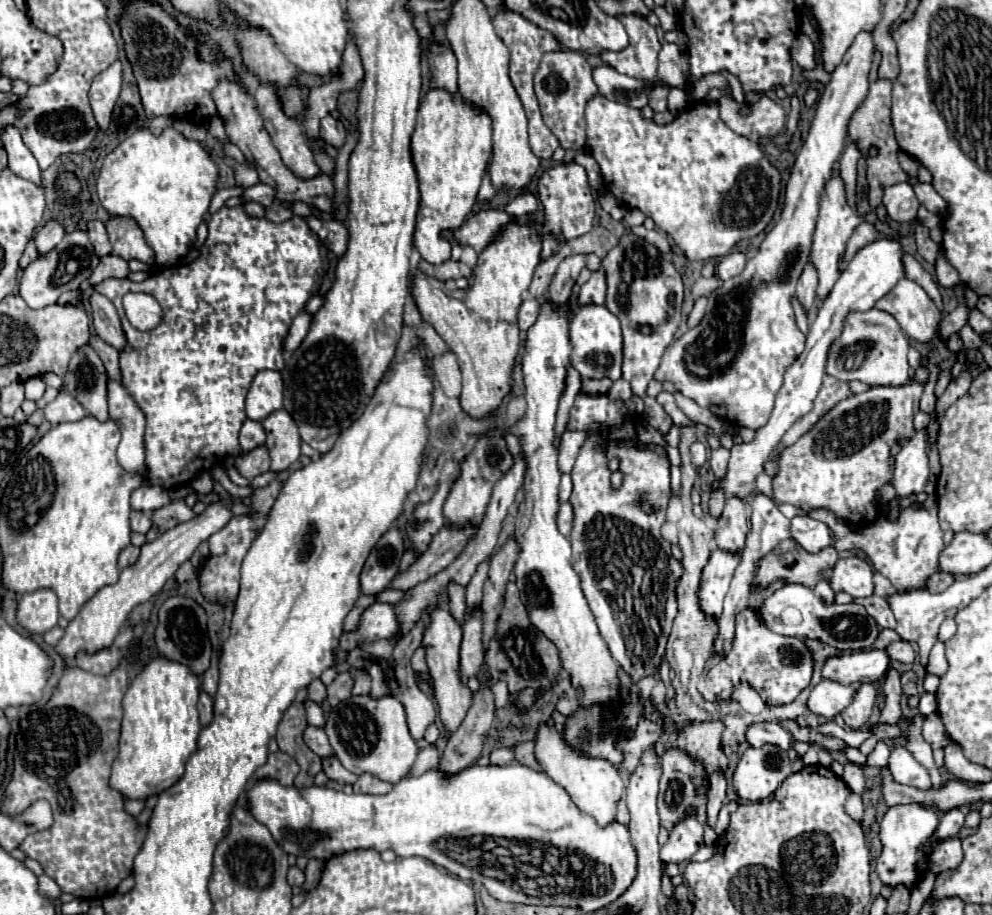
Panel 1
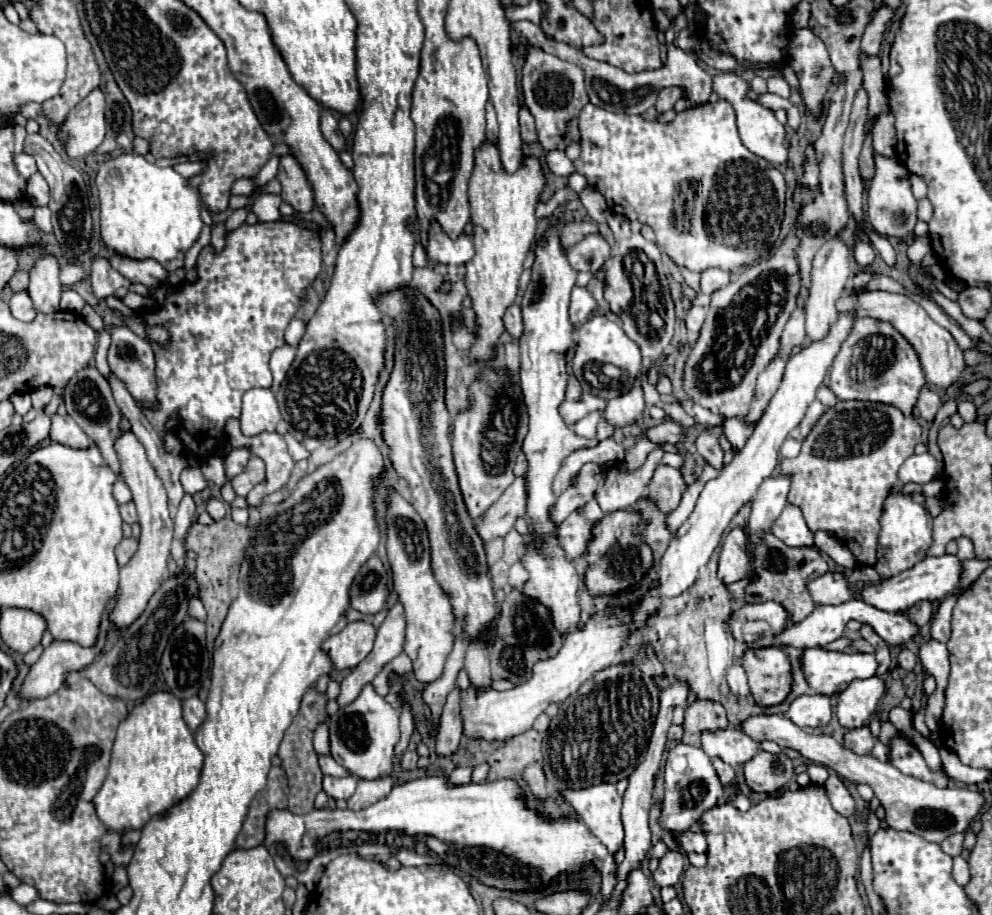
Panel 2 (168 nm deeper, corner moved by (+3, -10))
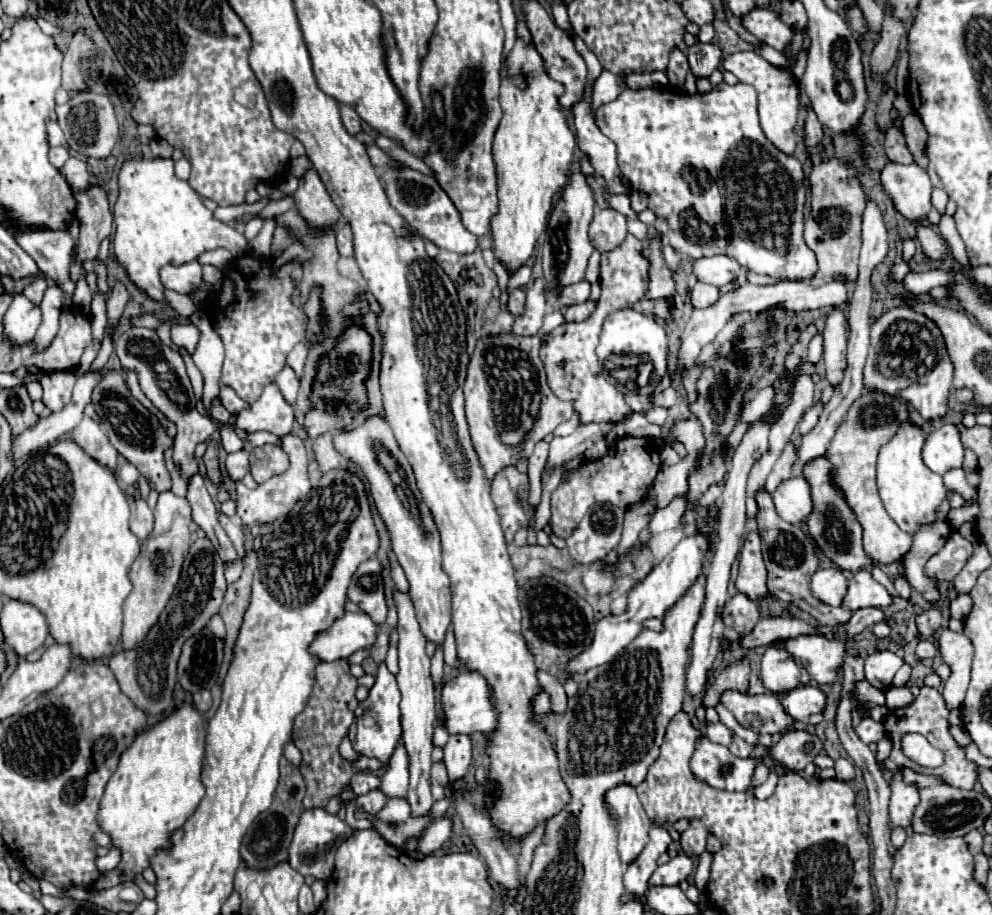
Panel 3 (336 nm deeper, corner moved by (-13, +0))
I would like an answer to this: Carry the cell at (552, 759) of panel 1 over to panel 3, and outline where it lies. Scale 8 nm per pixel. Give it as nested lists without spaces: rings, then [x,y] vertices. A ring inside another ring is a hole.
[[[620,783],[604,793],[604,803],[616,823],[622,863],[632,863],[648,843],[648,815],[632,785]]]

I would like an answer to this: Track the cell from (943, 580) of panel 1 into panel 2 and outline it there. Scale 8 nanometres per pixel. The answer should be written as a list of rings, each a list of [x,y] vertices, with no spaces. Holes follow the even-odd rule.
[[[920,601],[920,603],[916,603],[914,607],[908,609],[908,617],[918,627],[924,627],[926,623],[930,623],[932,615],[934,615],[934,609],[932,609],[932,603],[930,601]]]

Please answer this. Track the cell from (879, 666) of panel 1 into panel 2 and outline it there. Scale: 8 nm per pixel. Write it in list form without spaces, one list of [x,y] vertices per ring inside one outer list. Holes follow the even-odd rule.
[[[804,649],[802,673],[814,693],[832,695],[844,691],[850,681],[876,675],[876,659],[868,653],[840,653],[828,649]]]

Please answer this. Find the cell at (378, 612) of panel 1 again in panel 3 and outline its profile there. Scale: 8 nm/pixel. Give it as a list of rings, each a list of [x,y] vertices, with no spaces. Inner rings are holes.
[[[346,613],[324,633],[324,637],[316,639],[312,645],[312,653],[316,653],[322,661],[348,659],[360,649],[374,647],[378,637],[378,625],[366,613]]]

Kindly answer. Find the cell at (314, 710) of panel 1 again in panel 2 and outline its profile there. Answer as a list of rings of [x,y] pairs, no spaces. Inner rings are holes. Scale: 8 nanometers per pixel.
[[[324,723],[318,725],[314,733],[314,749],[318,755],[330,755],[330,741],[328,741],[328,727]]]

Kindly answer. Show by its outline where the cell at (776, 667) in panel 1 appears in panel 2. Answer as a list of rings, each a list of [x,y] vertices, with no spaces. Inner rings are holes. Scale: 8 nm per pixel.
[[[778,647],[750,649],[744,655],[744,671],[754,701],[760,707],[776,705],[786,699],[792,685],[790,661]]]

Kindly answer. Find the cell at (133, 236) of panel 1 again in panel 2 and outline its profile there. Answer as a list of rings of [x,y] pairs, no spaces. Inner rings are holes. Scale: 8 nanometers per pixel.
[[[112,255],[112,267],[120,271],[130,283],[142,283],[146,287],[158,287],[168,277],[168,271],[152,259],[136,261],[136,259]]]

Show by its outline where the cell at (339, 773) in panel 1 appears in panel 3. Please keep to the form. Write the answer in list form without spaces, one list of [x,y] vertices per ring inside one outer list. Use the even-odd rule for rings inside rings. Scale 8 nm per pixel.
[[[356,771],[348,783],[348,787],[356,793],[356,795],[364,795],[368,793],[368,789],[376,789],[376,785],[380,785],[380,779],[374,777],[372,773],[364,773],[364,771]]]

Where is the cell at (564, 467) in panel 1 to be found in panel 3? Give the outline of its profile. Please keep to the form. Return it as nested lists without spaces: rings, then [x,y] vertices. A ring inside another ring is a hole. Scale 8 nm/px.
[[[550,311],[544,317],[544,325],[538,335],[482,337],[470,357],[468,377],[464,383],[466,417],[474,449],[488,481],[506,467],[526,461],[532,455],[534,445],[542,441],[546,433],[552,433],[562,423],[562,417],[572,415],[572,401],[560,401],[550,391],[544,363],[540,359],[542,339],[562,323],[564,315],[560,311]]]

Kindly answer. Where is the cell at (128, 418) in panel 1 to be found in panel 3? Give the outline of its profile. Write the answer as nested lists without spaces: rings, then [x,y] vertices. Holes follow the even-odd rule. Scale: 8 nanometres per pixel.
[[[164,491],[158,495],[154,507],[154,531],[140,543],[140,555],[130,567],[132,591],[124,601],[124,631],[122,631],[122,647],[132,649],[132,645],[140,645],[144,633],[158,621],[164,605],[168,603],[174,585],[180,577],[180,569],[184,557],[190,547],[190,531],[188,525],[192,521],[190,505],[186,497],[178,497],[172,491]]]

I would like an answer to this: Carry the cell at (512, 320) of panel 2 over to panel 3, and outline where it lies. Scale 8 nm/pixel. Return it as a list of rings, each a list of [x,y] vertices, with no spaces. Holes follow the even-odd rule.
[[[512,289],[510,291],[510,299],[508,299],[508,309],[514,317],[522,315],[526,307],[526,291],[524,289]]]

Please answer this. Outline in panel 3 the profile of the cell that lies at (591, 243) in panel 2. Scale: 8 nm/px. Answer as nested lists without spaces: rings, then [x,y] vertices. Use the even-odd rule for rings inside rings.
[[[600,209],[594,213],[590,225],[590,241],[596,251],[606,253],[616,249],[626,239],[626,217],[614,209]]]

